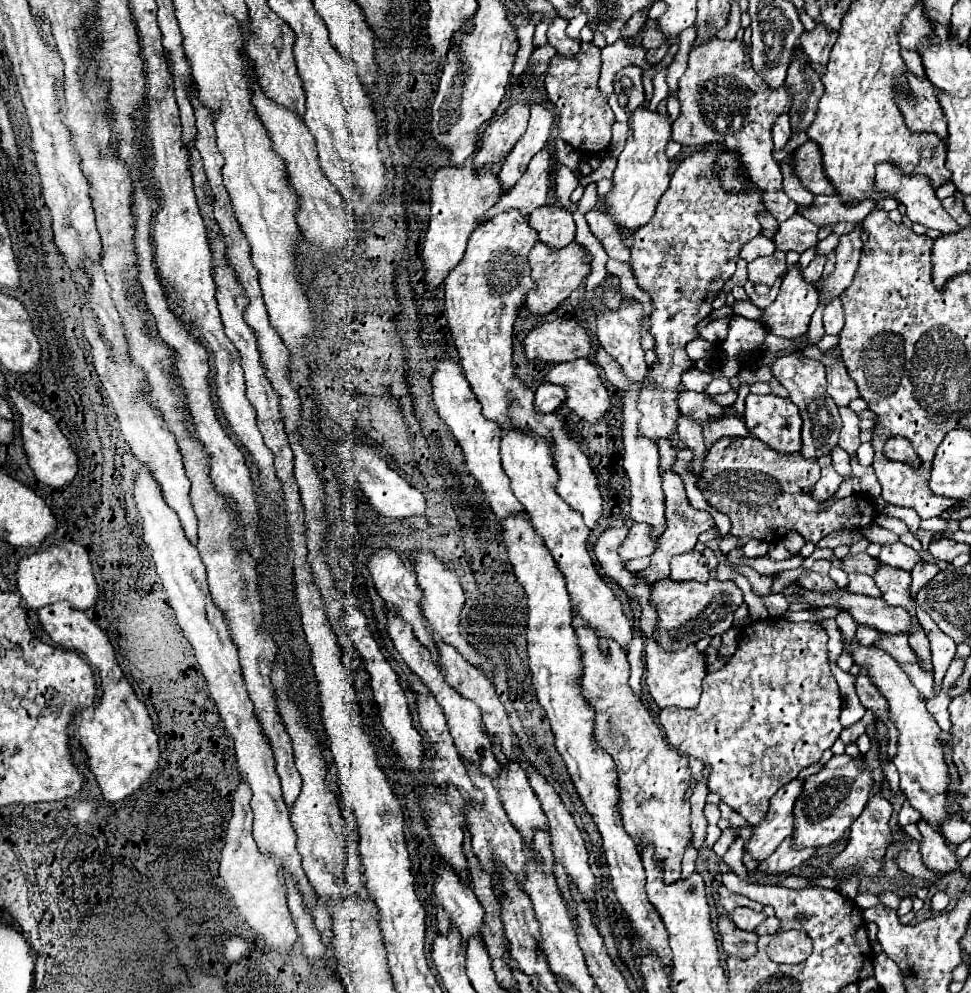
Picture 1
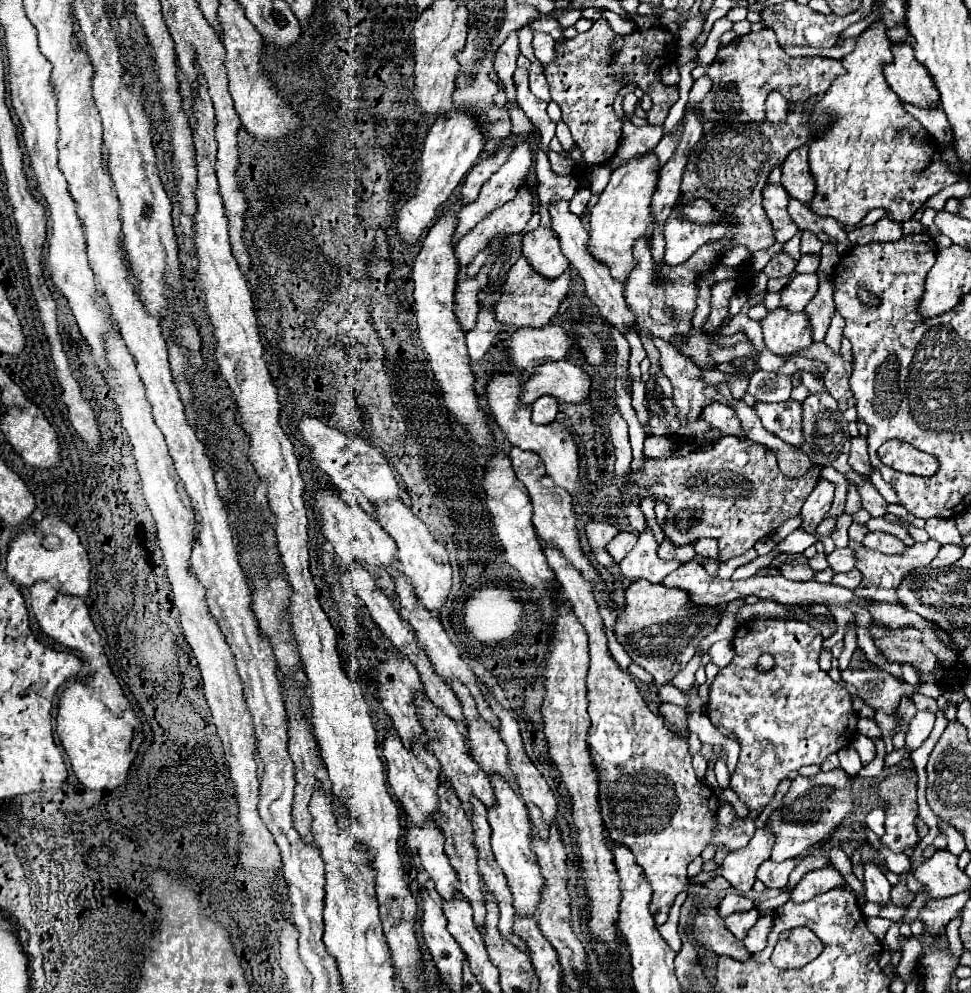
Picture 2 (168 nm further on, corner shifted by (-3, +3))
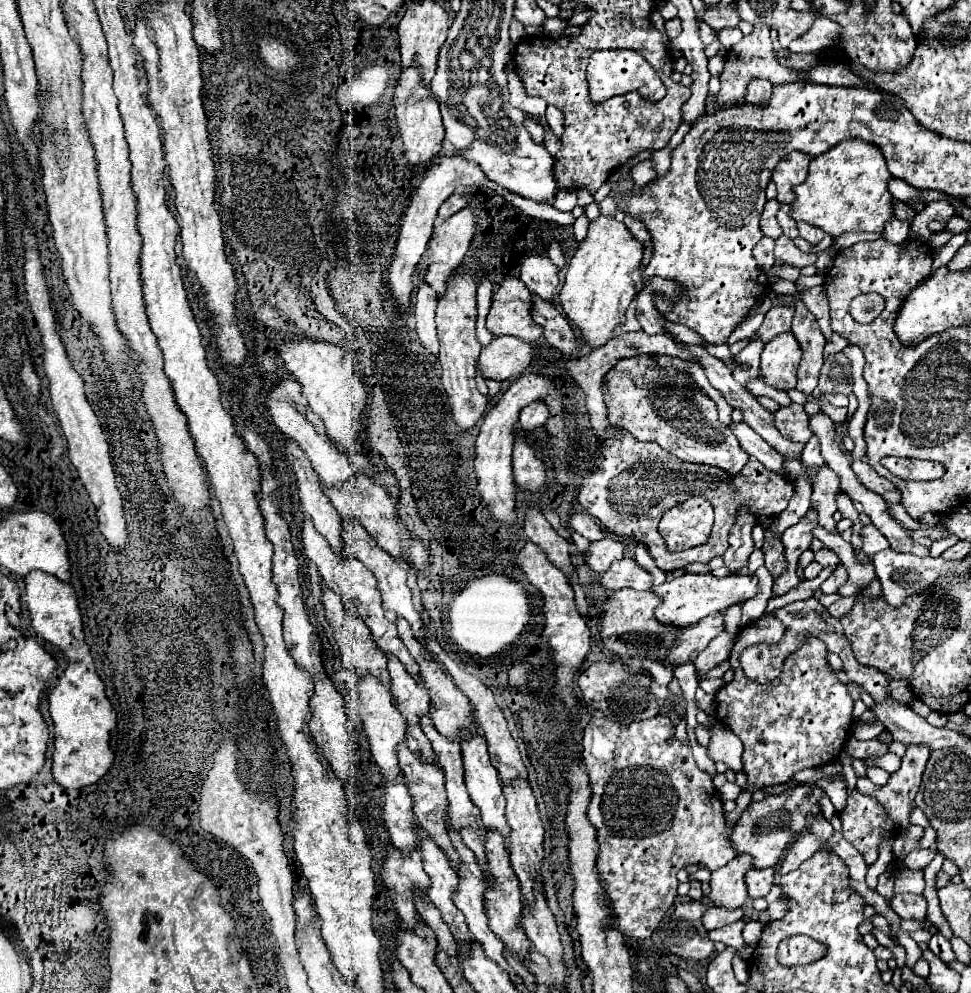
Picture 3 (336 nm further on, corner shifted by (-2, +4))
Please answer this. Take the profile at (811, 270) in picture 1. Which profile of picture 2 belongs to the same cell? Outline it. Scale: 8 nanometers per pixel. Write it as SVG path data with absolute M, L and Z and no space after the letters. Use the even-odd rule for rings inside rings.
M818 273L796 275L790 281L790 285L784 287L780 305L790 311L802 311L806 307L806 303L814 297L816 289L818 289Z

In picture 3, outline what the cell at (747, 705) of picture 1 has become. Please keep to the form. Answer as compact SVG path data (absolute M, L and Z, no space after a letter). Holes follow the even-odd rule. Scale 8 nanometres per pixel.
M773 616L745 626L737 634L729 656L735 678L717 692L717 716L741 738L745 746L743 766L751 790L789 782L797 770L815 768L829 760L829 756L835 760L841 754L853 726L853 698L849 696L847 686L835 678L833 668L827 662L827 648L817 638L809 638L799 652L785 660L783 676L777 680L779 684L761 686L743 674L739 654L759 642L777 644L783 634L785 626L781 620L773 620Z

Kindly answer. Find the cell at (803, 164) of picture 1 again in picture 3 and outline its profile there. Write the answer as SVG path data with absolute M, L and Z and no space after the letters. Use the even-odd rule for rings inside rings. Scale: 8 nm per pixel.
M789 152L777 162L777 166L773 168L771 180L777 186L777 200L781 204L793 202L793 198L795 198L793 186L805 182L809 162L811 162L811 158L803 152Z

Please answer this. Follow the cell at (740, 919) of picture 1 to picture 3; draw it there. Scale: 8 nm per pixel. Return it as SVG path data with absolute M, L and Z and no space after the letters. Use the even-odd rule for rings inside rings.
M745 920L727 924L727 926L723 926L723 928L717 928L717 930L709 932L709 940L713 940L713 942L723 942L725 946L733 946L735 950L743 950L743 946L745 946L743 936L741 936L743 926L745 926Z

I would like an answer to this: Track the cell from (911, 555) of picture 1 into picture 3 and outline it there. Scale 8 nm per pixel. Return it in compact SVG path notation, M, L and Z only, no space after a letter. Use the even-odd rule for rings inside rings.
M867 524L867 526L861 528L861 540L863 540L861 550L863 550L867 556L873 556L875 552L889 548L889 542L885 540L885 536L883 536L873 524Z

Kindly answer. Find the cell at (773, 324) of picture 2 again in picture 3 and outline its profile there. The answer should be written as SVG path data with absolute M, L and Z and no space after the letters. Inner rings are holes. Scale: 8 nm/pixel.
M791 332L773 338L769 344L765 344L761 354L759 374L763 382L775 390L795 388L795 372L801 362L801 354L803 352Z

